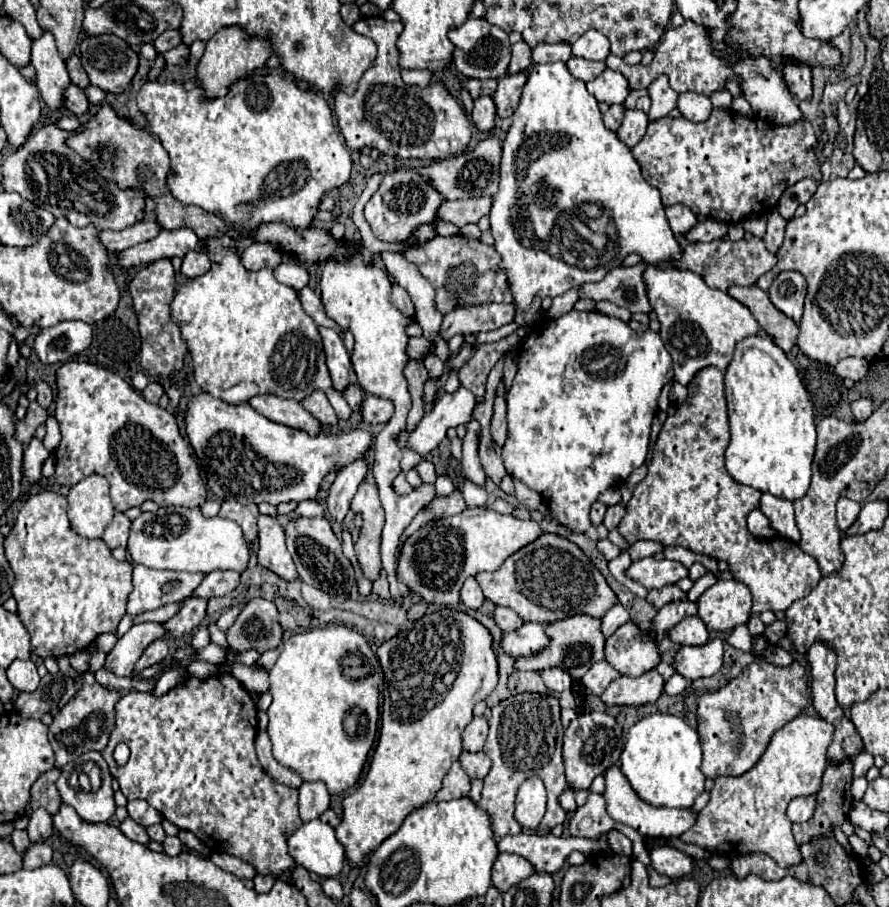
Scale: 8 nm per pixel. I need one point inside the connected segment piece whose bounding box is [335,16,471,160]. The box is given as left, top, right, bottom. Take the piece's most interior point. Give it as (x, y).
(383, 110)

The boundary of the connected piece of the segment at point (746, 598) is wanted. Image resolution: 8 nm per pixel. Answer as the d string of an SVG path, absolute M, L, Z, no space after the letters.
M717 580L699 596L697 608L699 618L709 630L733 630L751 616L751 592L741 582Z

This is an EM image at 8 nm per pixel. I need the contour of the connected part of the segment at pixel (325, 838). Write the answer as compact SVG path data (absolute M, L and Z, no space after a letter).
M311 820L295 830L289 838L289 854L323 878L337 876L345 864L345 848L335 838L335 828L321 820Z

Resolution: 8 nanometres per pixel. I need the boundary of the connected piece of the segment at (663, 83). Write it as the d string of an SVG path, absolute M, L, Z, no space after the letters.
M659 76L651 86L649 86L649 94L651 94L651 110L649 110L649 120L659 120L665 118L673 108L677 108L677 98L679 94L675 90L671 90L667 76Z

